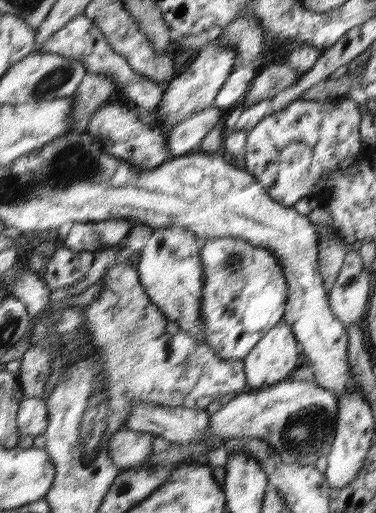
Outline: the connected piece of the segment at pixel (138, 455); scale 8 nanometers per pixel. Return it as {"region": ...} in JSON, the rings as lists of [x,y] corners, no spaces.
{"region":[[[121,429],[108,440],[105,450],[119,469],[143,464],[147,455],[154,451],[153,441],[156,436],[150,432],[137,432],[131,429]]]}

